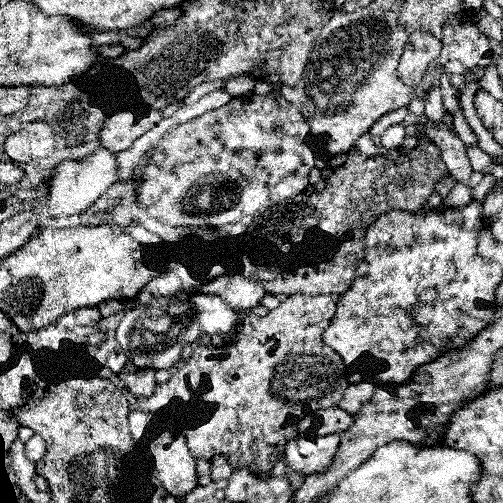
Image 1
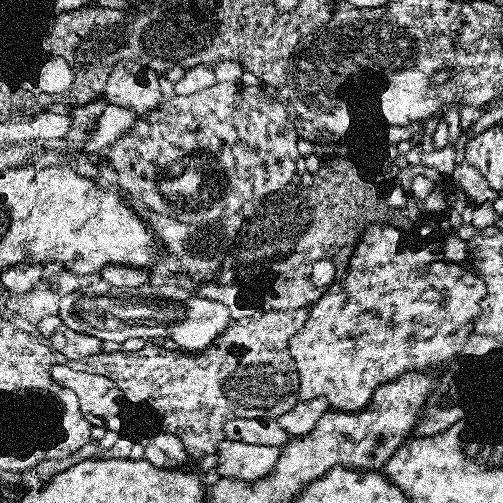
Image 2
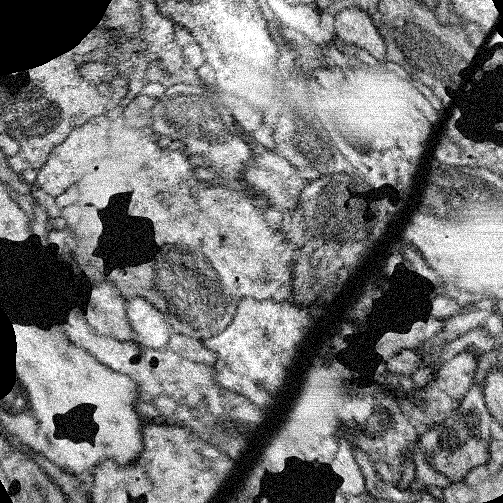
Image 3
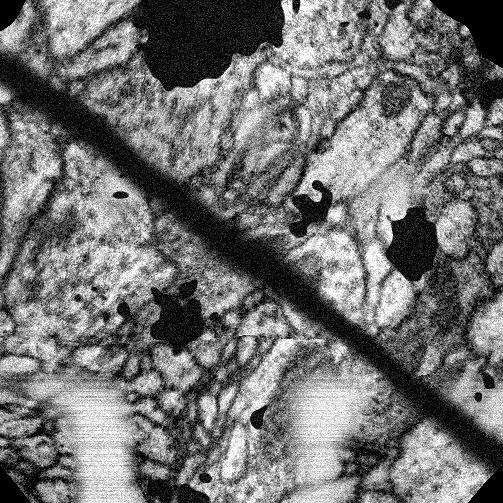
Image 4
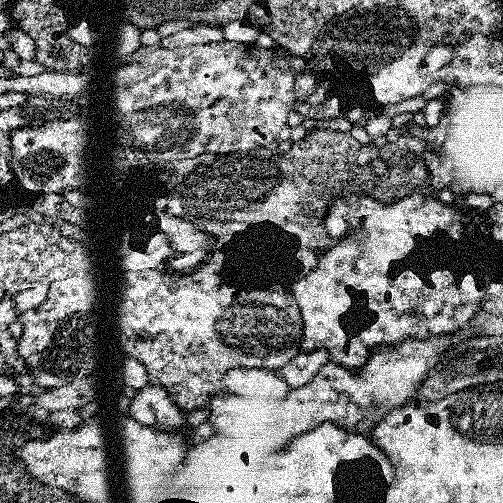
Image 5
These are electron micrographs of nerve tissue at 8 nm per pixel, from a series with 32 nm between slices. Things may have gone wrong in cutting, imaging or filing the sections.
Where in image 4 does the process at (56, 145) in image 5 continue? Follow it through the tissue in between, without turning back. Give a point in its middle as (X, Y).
(374, 135)

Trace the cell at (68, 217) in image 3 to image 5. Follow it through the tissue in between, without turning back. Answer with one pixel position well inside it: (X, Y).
(135, 375)

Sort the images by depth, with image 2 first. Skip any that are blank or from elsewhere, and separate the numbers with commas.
2, 5, 4, 1, 3

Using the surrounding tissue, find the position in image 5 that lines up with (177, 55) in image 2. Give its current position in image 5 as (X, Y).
(174, 10)

